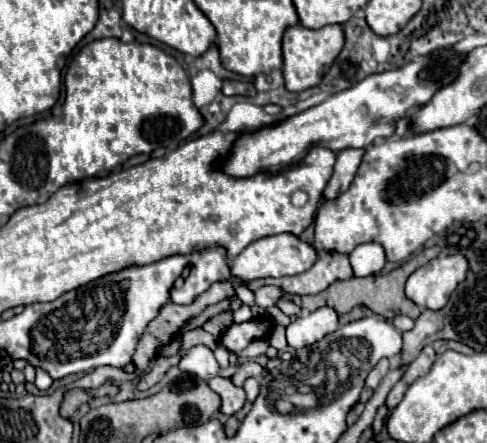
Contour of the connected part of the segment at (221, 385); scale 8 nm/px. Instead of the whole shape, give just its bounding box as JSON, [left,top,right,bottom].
[209,377,245,415]

